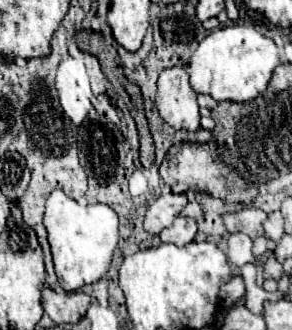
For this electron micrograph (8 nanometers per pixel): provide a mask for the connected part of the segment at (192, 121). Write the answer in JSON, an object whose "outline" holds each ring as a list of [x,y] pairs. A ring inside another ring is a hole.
{"outline":[[[181,66],[165,68],[157,80],[157,110],[175,130],[199,130],[197,94],[189,86],[189,74]]]}

